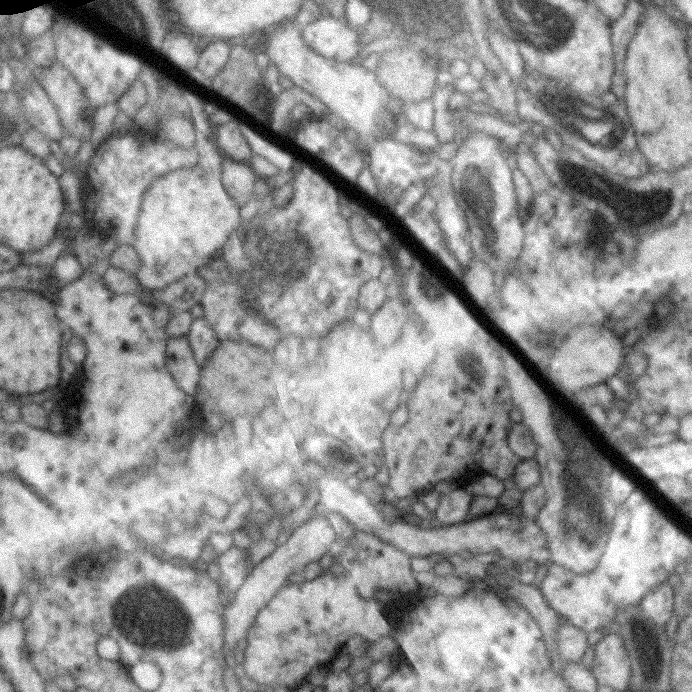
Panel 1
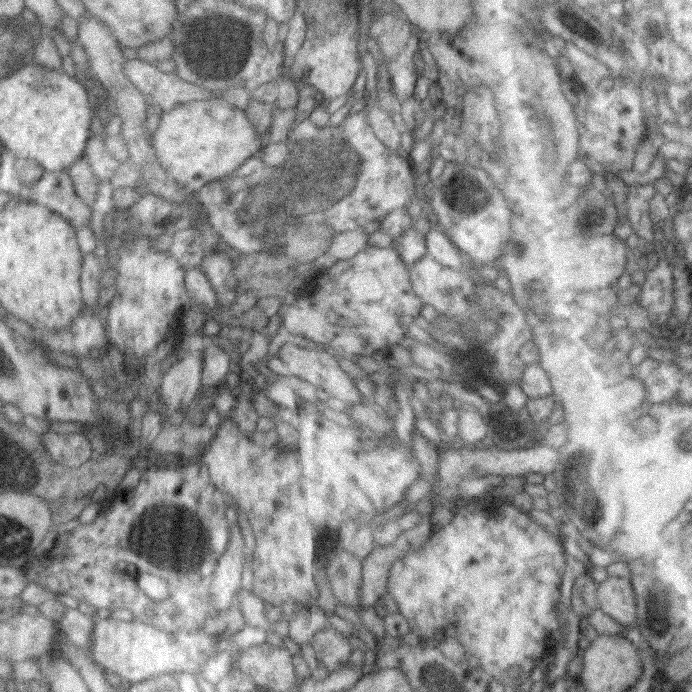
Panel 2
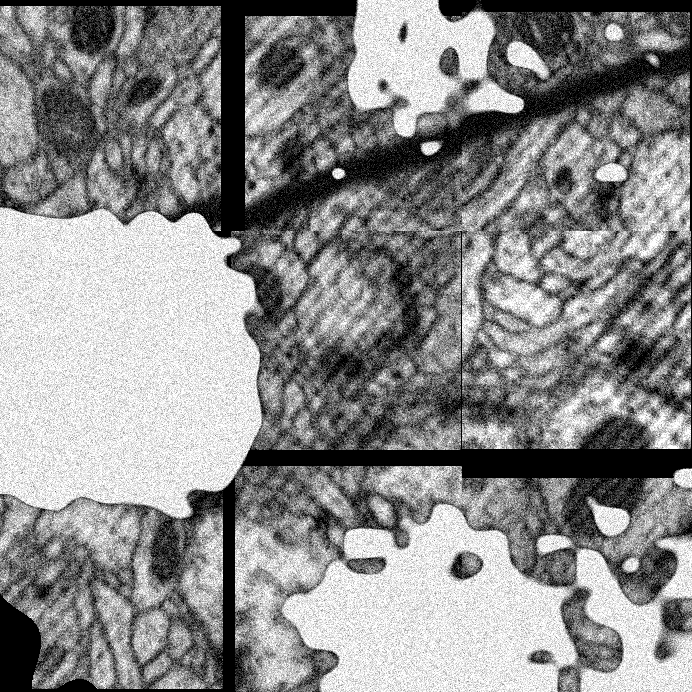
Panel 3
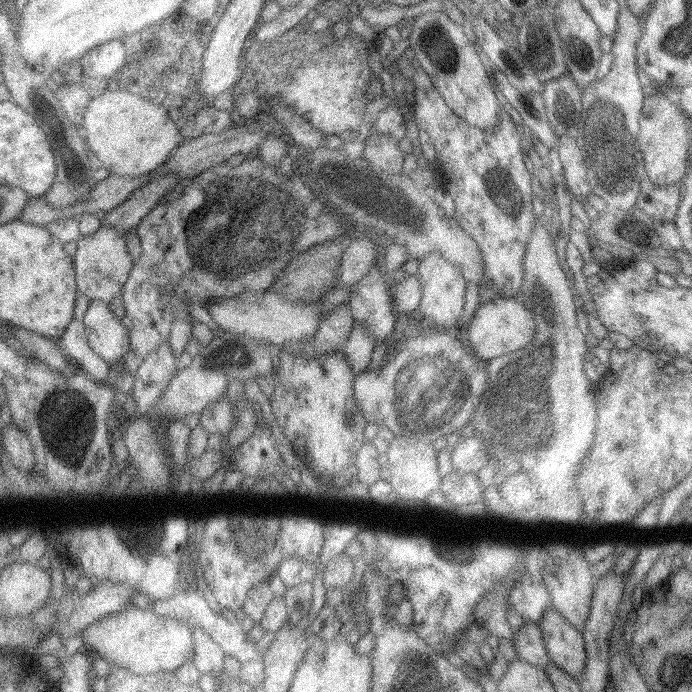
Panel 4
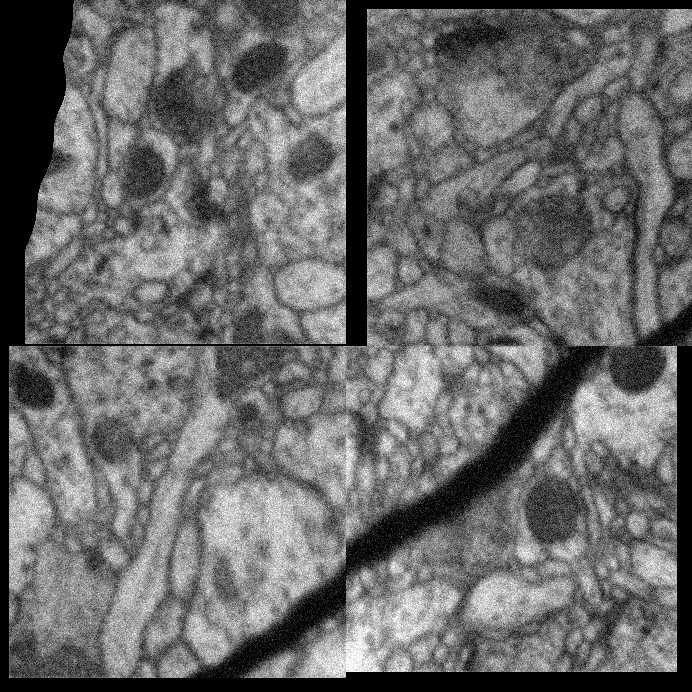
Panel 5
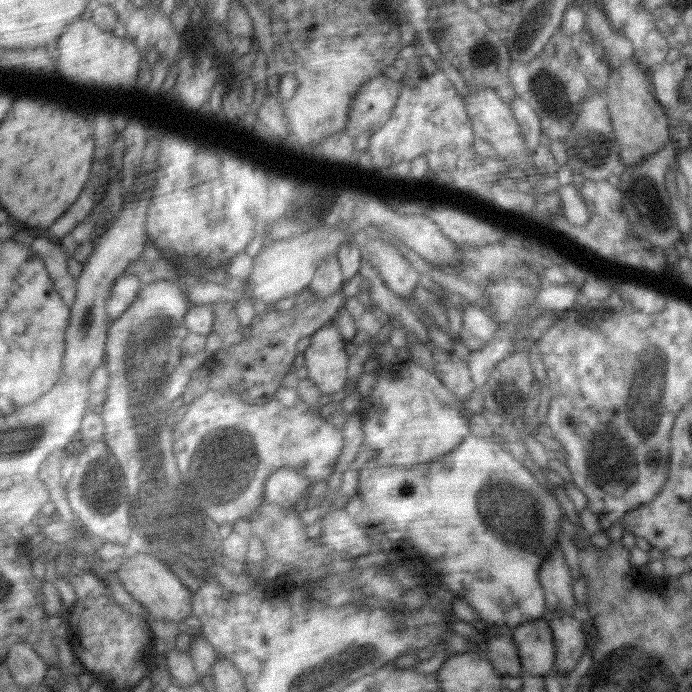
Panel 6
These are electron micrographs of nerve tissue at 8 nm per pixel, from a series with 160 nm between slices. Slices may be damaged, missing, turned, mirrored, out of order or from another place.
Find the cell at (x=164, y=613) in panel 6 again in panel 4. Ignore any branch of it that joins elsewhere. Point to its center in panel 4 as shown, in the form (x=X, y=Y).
(x=142, y=642)

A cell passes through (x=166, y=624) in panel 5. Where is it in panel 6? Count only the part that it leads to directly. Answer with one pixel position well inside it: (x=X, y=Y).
(x=569, y=642)

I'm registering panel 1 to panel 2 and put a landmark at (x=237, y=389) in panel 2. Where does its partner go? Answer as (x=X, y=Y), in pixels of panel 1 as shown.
(x=247, y=496)

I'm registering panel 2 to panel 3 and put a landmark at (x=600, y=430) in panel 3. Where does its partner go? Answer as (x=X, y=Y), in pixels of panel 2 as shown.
(x=180, y=512)

